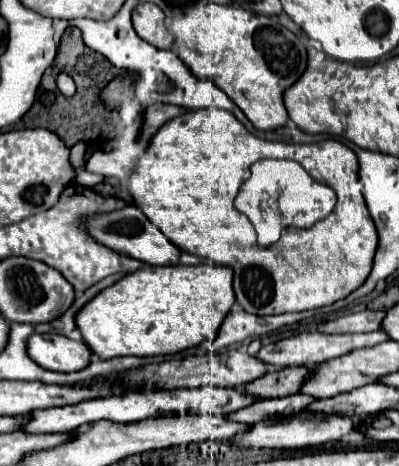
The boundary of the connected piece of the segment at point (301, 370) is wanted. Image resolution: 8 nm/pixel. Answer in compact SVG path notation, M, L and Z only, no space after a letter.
M299 366L299 368L281 368L273 370L267 376L261 376L259 380L253 380L245 386L245 390L253 396L263 398L285 398L299 392L299 384L311 376L311 368Z

